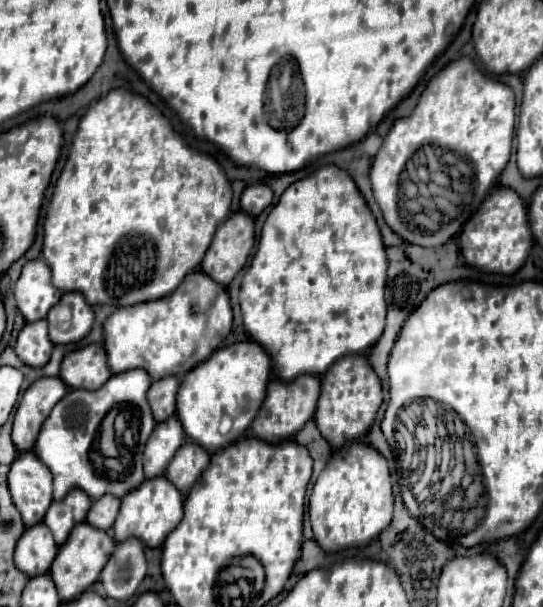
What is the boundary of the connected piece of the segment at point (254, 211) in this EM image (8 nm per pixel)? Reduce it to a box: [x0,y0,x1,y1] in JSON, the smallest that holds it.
[240,183,274,217]

